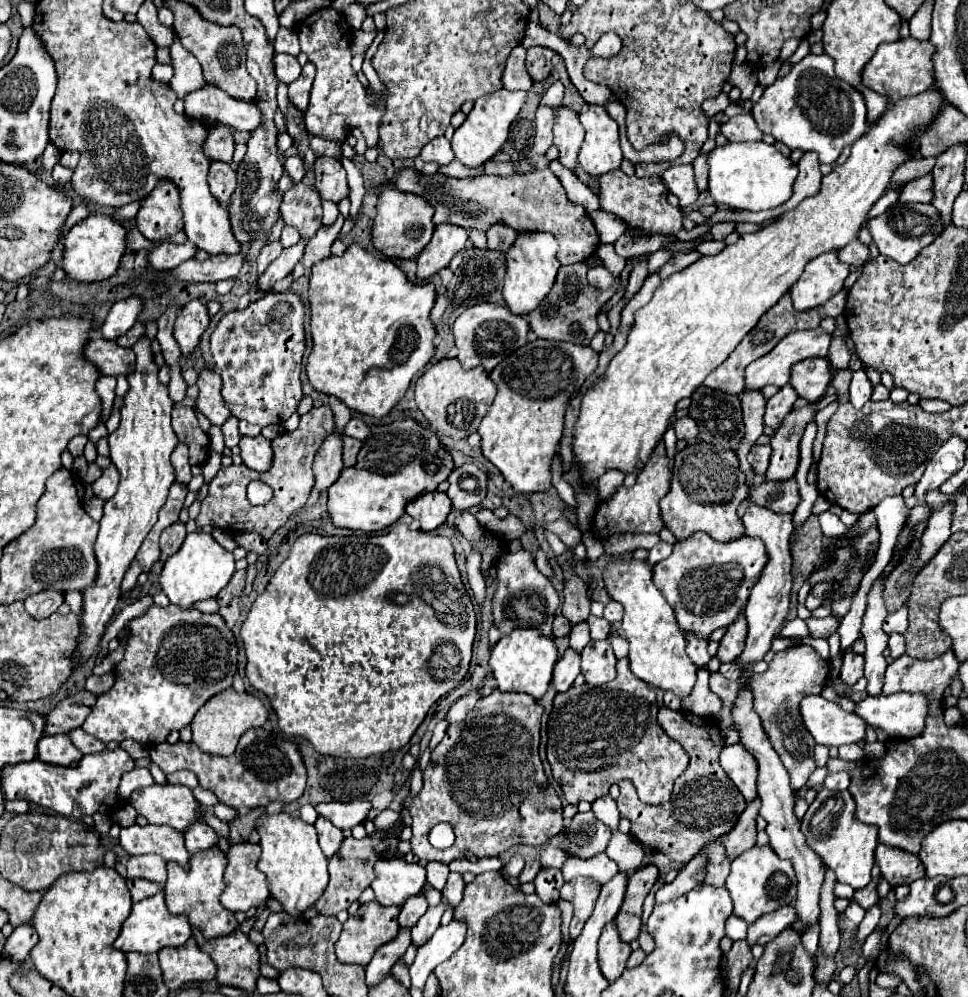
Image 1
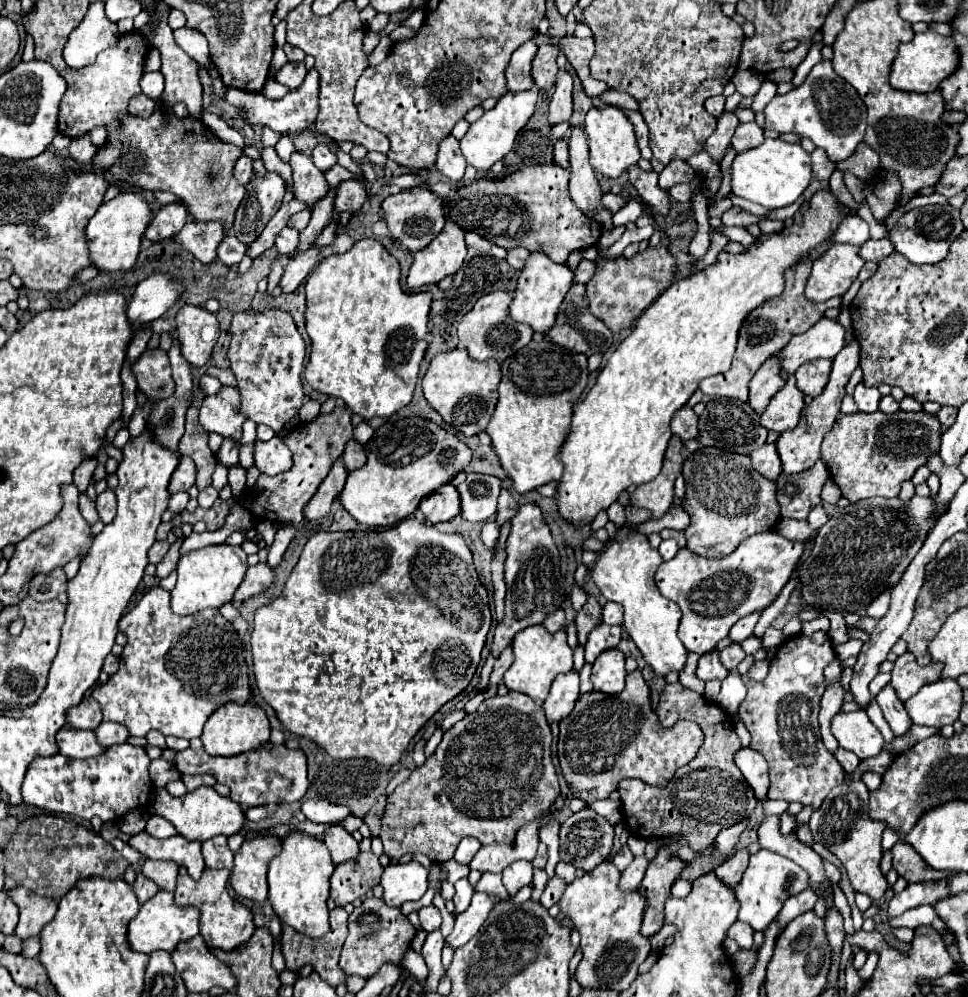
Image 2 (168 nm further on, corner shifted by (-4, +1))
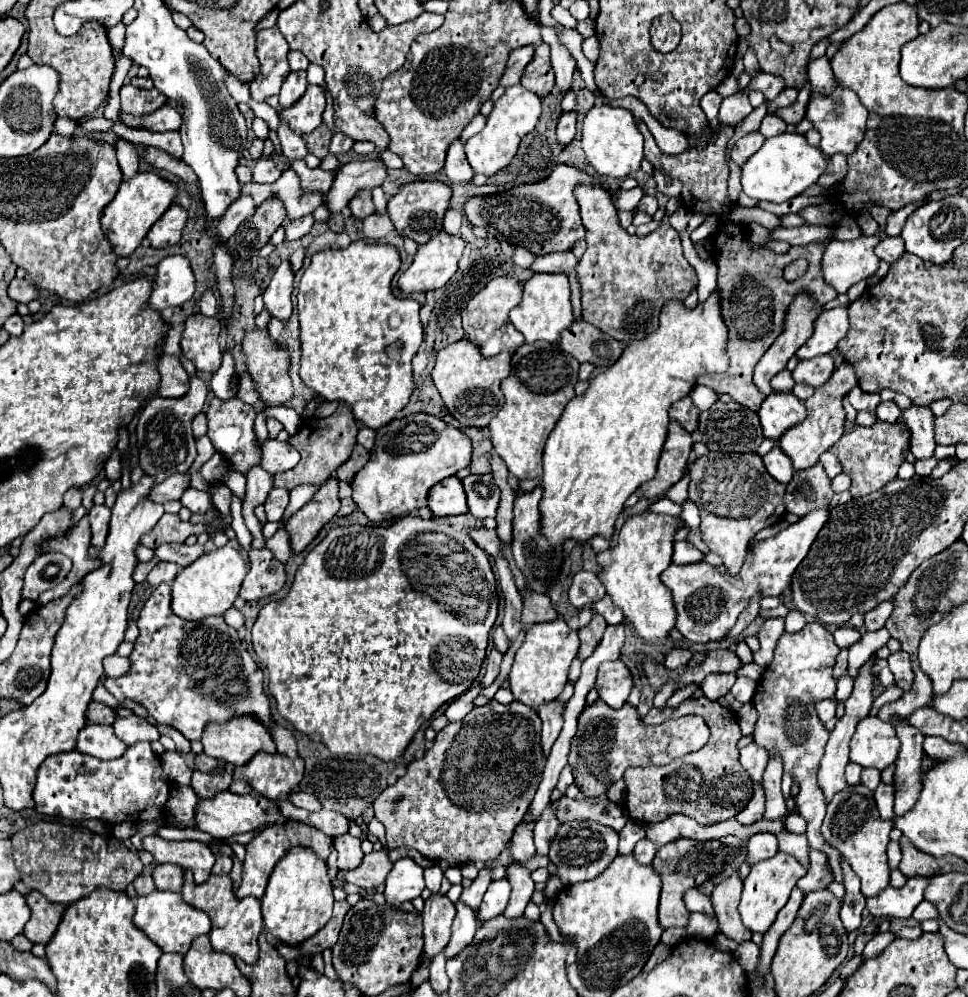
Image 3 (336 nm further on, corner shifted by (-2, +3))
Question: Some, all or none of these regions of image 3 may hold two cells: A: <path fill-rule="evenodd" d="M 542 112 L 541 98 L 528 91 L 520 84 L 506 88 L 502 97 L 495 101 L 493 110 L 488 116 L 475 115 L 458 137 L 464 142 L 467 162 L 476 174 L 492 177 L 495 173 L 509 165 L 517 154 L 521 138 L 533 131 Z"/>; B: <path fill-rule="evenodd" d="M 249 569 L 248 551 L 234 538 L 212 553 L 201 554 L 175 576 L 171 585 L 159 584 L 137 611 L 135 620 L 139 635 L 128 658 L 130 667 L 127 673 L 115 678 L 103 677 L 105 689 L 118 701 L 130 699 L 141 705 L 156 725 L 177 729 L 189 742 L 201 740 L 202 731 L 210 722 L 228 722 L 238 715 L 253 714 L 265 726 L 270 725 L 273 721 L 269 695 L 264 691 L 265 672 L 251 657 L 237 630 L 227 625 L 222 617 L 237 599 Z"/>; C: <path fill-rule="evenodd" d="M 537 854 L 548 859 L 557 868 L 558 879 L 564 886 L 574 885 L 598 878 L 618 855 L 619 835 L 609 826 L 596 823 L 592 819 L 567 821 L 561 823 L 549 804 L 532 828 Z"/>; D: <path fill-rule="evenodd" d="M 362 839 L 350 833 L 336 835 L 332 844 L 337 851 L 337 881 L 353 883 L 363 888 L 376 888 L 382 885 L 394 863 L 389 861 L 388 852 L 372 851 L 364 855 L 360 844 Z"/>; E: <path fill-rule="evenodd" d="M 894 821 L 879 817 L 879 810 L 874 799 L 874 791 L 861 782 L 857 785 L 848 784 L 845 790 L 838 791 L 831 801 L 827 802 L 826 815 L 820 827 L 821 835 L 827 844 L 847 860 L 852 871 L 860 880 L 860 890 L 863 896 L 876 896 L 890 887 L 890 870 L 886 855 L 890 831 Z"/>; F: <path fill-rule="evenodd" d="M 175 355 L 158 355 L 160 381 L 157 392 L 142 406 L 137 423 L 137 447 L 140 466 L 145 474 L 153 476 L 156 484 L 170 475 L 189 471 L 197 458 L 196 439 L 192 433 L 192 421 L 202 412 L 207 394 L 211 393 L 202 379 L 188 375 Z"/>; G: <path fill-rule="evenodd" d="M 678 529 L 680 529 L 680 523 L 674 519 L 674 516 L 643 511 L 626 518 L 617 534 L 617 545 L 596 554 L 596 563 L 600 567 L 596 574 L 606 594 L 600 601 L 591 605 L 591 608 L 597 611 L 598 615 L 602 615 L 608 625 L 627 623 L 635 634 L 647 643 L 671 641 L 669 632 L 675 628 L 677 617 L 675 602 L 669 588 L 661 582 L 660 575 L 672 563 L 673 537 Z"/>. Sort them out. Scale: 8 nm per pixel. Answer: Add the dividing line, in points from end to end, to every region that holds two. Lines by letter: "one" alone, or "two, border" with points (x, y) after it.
A: two, border (486, 116), (482, 128), (463, 141)
B: two, border (171, 585), (170, 606), (179, 616), (188, 620), (199, 620), (208, 615), (221, 616)
C: two, border (562, 823), (550, 841), (548, 855)
D: two, border (364, 855), (353, 868), (339, 870)
E: one
F: two, border (188, 375), (188, 387), (179, 397), (155, 395)
G: two, border (606, 593), (621, 611), (625, 622)

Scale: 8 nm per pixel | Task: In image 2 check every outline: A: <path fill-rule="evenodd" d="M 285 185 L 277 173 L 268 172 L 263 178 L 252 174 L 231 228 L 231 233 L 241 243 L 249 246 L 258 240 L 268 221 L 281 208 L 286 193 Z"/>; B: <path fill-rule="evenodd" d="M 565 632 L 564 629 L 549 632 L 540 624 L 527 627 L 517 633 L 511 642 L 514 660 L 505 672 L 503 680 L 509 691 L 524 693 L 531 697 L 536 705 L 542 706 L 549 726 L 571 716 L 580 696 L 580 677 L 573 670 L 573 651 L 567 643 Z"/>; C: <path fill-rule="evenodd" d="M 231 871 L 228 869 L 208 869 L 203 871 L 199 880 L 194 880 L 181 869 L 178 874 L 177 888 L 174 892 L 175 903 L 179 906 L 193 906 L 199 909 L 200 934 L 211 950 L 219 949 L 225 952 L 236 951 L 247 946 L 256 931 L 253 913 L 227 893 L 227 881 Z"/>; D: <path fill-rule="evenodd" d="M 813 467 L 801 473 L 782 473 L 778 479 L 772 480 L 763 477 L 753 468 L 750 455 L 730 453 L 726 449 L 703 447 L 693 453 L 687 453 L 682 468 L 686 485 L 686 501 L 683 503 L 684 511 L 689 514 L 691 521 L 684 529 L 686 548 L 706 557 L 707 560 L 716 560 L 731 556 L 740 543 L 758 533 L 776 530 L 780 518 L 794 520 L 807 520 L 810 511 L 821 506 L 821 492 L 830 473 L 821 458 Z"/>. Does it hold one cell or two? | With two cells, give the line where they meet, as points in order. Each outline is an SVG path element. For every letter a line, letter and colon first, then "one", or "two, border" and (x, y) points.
A: one
B: two, border (572, 670), (558, 675), (552, 681), (542, 706)
C: one
D: two, border (776, 480), (775, 491), (780, 517)

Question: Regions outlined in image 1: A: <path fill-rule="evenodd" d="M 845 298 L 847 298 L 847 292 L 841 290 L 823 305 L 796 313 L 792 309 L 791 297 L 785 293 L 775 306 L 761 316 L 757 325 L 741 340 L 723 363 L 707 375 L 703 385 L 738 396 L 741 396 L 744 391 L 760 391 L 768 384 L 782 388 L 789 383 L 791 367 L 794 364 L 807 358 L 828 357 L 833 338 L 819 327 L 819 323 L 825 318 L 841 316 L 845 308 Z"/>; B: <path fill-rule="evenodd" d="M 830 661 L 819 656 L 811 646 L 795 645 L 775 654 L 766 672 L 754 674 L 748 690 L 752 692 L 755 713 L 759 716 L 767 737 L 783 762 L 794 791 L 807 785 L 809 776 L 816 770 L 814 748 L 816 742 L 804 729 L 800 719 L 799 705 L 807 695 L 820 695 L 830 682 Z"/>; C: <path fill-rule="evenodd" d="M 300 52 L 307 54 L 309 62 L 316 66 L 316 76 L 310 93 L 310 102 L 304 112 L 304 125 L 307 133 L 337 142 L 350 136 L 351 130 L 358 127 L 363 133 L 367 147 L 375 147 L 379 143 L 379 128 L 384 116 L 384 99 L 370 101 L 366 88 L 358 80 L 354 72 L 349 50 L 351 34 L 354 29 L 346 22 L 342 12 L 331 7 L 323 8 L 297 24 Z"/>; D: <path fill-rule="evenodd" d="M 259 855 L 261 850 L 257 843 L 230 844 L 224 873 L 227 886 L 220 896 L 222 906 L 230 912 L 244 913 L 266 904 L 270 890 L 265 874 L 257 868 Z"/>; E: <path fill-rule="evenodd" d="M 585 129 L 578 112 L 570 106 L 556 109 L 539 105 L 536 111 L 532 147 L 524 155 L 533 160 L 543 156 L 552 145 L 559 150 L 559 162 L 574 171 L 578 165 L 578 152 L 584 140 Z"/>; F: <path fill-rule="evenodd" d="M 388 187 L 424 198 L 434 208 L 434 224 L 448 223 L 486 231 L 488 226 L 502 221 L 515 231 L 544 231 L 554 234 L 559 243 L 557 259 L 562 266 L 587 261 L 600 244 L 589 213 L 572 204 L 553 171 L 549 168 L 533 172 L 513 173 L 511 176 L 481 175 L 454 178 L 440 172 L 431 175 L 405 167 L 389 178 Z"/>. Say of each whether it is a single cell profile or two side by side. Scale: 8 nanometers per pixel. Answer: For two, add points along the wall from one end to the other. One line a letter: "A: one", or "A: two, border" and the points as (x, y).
A: two, border (818, 327), (790, 331), (766, 353), (751, 361), (743, 371), (744, 390)
B: one
C: one
D: one
E: two, border (555, 109), (551, 126), (553, 144)
F: one

